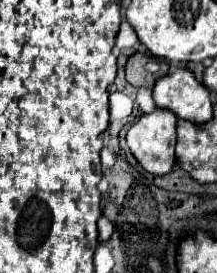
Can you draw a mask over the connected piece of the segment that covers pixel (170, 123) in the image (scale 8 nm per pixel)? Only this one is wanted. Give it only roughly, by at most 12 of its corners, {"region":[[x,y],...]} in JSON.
{"region":[[155,108],[127,132],[127,146],[151,174],[175,164],[177,116]]}

